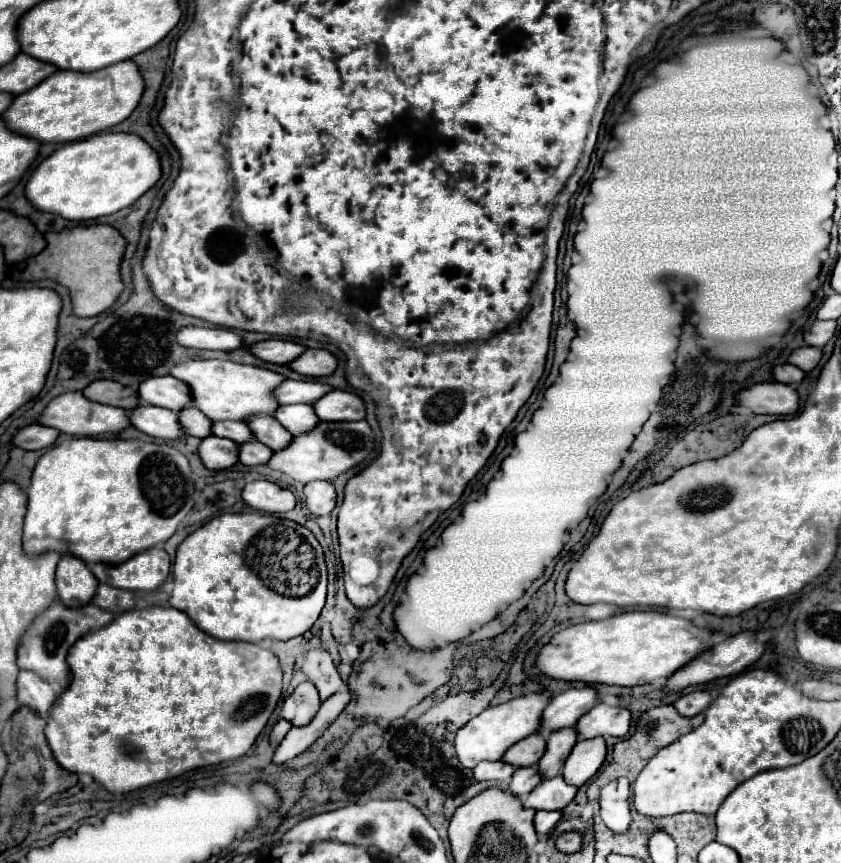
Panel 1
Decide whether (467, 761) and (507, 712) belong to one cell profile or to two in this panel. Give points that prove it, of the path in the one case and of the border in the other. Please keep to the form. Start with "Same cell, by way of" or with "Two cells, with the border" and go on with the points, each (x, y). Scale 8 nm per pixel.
Same cell, by way of (475, 738)

